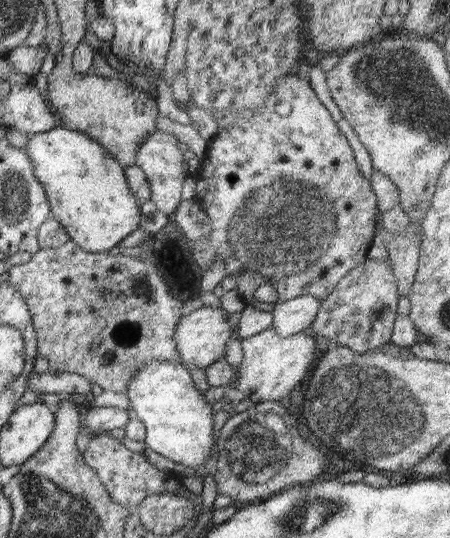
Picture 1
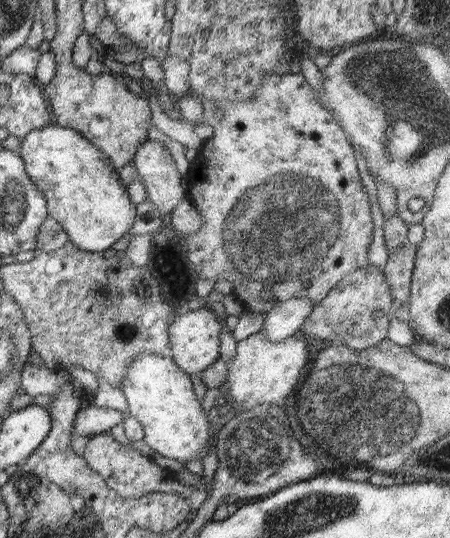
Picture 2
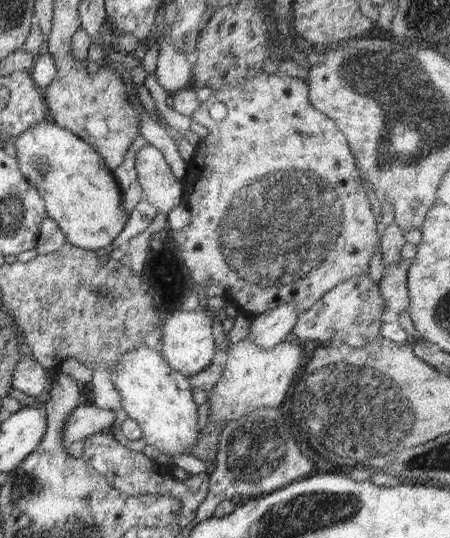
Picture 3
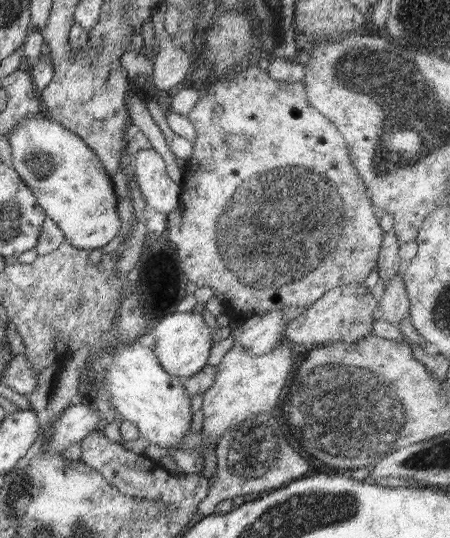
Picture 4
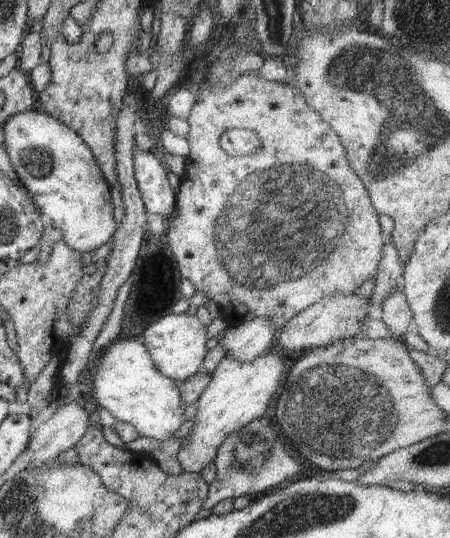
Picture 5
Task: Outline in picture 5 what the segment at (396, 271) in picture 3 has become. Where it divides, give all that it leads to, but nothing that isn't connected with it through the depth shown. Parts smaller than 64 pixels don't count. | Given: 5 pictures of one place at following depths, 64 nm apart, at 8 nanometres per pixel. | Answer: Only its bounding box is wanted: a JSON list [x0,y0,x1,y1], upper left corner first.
[382,285,413,339]

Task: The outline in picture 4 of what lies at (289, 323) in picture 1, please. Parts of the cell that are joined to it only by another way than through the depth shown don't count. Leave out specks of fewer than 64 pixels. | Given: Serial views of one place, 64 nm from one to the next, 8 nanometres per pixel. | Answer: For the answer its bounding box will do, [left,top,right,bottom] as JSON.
[232,309,290,355]

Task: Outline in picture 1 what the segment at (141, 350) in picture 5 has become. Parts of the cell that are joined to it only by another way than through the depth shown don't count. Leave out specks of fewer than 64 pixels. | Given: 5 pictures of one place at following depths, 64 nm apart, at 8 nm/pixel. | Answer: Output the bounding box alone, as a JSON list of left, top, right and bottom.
[126,360,216,468]

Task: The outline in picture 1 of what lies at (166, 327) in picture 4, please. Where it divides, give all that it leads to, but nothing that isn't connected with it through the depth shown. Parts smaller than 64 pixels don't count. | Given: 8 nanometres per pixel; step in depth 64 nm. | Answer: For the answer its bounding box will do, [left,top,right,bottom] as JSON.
[176,307,237,370]

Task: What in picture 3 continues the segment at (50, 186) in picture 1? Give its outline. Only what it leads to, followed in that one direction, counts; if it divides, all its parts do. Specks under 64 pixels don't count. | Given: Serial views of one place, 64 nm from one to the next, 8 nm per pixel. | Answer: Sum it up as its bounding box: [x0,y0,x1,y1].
[12,120,126,250]

